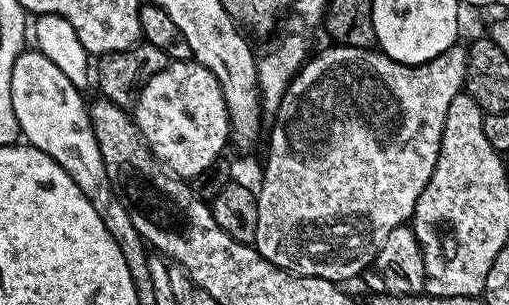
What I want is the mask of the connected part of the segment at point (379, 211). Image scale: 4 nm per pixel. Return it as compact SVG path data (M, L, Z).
M458 43L452 45L447 51L443 51L443 55L439 55L427 63L423 63L422 65L404 65L395 59L391 59L387 54L378 51L376 48L360 49L359 47L347 47L346 45L335 44L330 44L328 48L329 49L323 50L322 53L314 52L301 67L304 73L321 73L317 79L309 81L307 85L299 85L299 83L295 82L289 84L291 91L285 92L275 114L275 120L279 123L279 129L273 130L275 130L275 135L279 135L279 139L281 139L281 141L277 143L277 149L287 153L285 159L289 159L289 165L291 165L291 167L289 167L289 173L287 173L289 177L279 179L279 185L293 185L295 189L357 189L357 199L367 199L367 221L361 217L359 211L355 211L355 209L351 209L351 207L349 207L349 211L347 211L345 215L353 215L361 225L371 225L371 229L377 227L375 237L363 235L361 241L355 241L355 243L353 243L353 249L345 249L343 255L341 255L339 249L337 249L337 255L335 255L335 257L347 257L347 263L337 263L337 259L335 259L335 265L331 265L331 263L317 263L317 265L311 265L311 267L309 267L311 277L322 277L334 283L345 283L341 281L347 280L348 277L360 278L365 270L369 268L369 264L375 259L375 255L379 251L383 239L387 239L387 235L391 235L391 231L395 231L395 227L406 224L406 222L412 218L415 203L419 199L423 187L427 187L427 183L435 171L435 163L439 155L443 127L447 119L447 107L451 107L451 99L455 99L455 95L462 92L465 76L467 75L469 50L464 44Z

